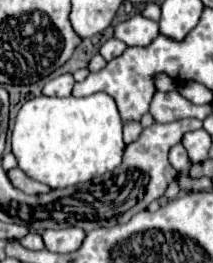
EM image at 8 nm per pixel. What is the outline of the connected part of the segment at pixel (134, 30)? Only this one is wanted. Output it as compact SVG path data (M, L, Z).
M133 16L115 26L115 36L127 46L149 46L159 36L157 22L145 16Z

